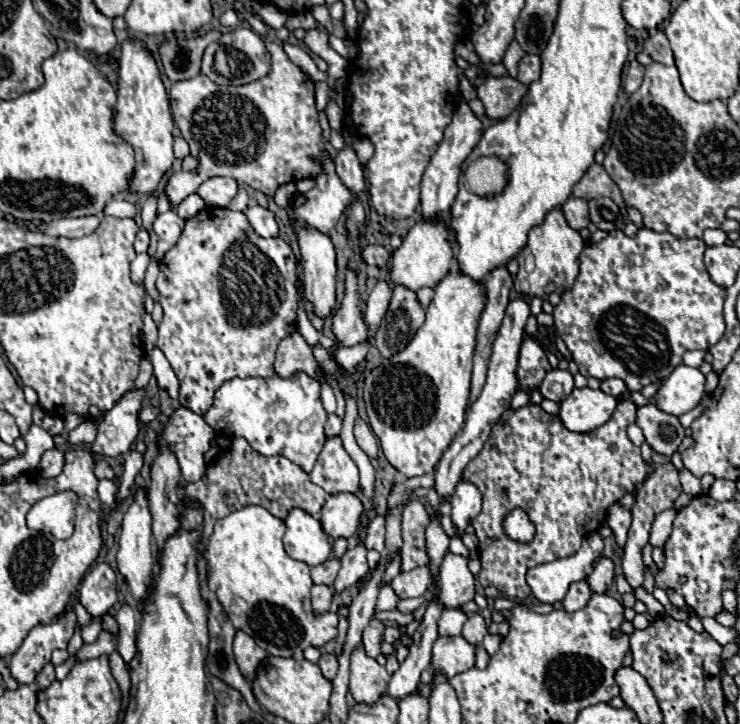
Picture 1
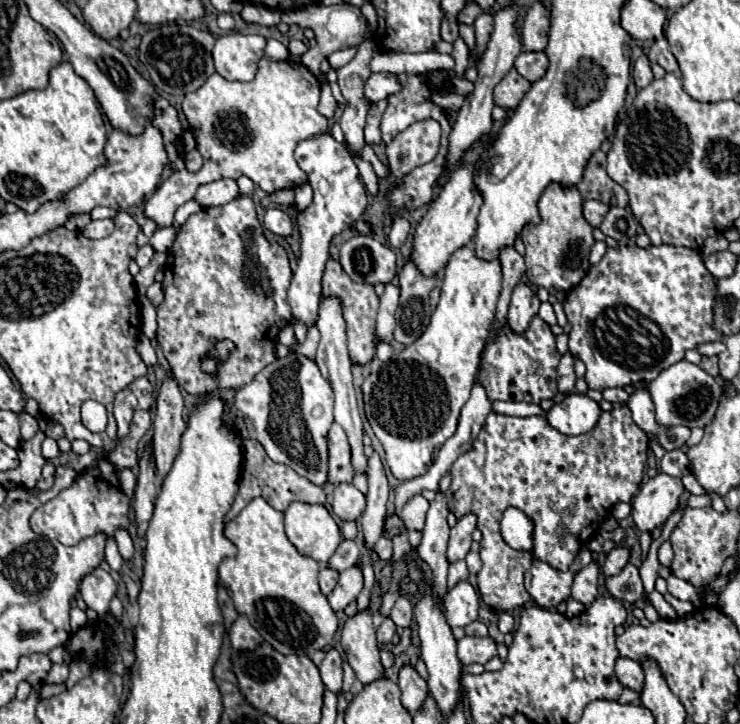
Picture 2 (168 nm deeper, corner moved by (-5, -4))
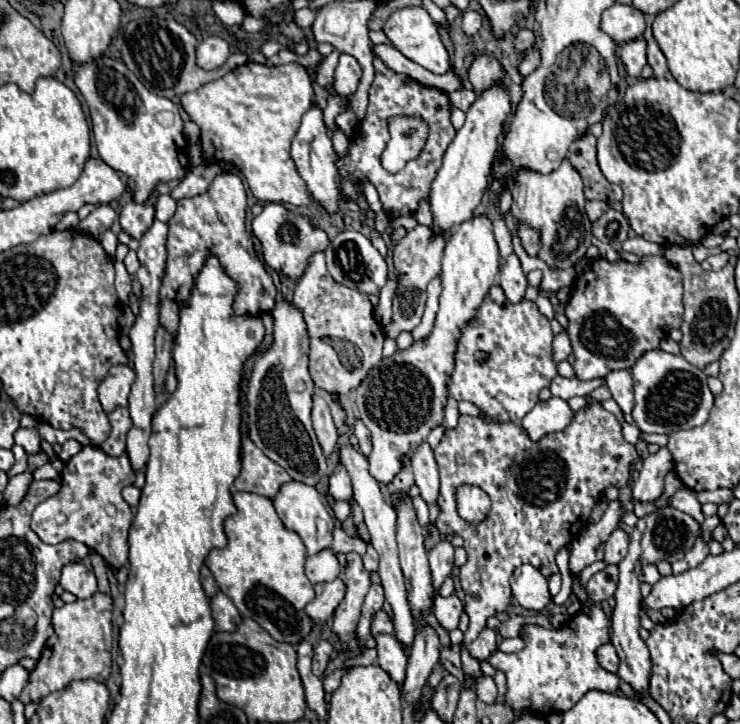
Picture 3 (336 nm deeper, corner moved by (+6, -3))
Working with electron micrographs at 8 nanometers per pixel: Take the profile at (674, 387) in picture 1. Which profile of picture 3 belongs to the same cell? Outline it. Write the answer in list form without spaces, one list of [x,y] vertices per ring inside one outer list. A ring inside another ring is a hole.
[[[649,351],[635,363],[631,373],[635,381],[633,419],[643,433],[669,435],[681,429],[693,429],[709,419],[715,397],[711,397],[707,387],[707,375],[683,357],[665,351]]]

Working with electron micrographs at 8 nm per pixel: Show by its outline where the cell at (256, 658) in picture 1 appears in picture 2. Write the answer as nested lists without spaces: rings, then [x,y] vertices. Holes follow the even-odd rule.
[[[238,614],[234,624],[230,626],[228,638],[230,638],[234,650],[254,650],[262,642],[258,630],[248,622],[248,618],[244,614]]]

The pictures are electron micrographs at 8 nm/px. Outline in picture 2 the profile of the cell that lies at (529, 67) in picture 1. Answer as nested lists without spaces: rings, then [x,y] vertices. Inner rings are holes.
[[[520,52],[520,56],[514,62],[514,68],[520,76],[524,76],[528,82],[540,80],[548,70],[548,58],[544,52]]]

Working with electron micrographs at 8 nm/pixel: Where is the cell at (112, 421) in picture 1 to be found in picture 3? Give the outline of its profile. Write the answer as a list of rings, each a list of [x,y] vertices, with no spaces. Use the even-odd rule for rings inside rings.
[[[115,365],[109,369],[107,377],[99,385],[99,401],[105,413],[111,413],[115,407],[127,407],[129,389],[133,385],[133,369],[127,365]]]

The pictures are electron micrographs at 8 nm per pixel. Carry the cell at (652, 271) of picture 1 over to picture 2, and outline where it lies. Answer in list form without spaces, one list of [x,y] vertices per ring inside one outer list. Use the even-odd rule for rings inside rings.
[[[616,246],[608,248],[604,258],[588,270],[582,282],[570,290],[564,310],[572,326],[570,352],[586,364],[586,384],[590,390],[606,390],[616,386],[646,388],[660,370],[684,358],[684,352],[702,342],[720,340],[712,328],[714,278],[708,274],[702,256],[692,248],[674,246]]]

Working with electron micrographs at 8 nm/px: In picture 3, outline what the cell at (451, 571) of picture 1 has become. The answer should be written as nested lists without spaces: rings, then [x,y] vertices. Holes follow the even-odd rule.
[[[455,593],[449,595],[449,597],[441,597],[441,595],[435,597],[433,613],[435,613],[435,617],[439,619],[439,623],[441,623],[447,631],[457,629],[457,623],[459,623],[459,617],[461,617],[463,611],[465,611],[465,609],[463,609],[463,603],[461,603],[461,599],[459,599]]]

